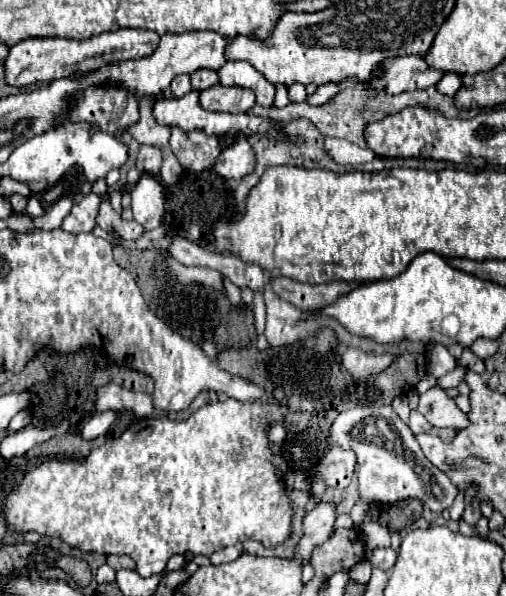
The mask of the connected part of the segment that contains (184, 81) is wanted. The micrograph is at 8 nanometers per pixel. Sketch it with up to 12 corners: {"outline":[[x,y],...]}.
{"outline":[[188,74],[174,76],[170,84],[172,94],[188,94],[192,90]]}

